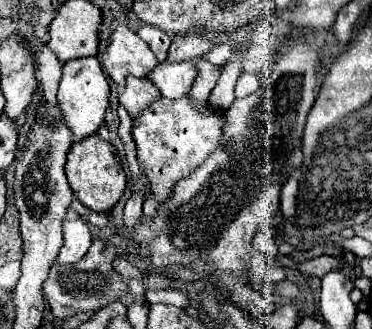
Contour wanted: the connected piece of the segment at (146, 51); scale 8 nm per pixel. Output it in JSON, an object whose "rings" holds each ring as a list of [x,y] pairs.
{"rings":[[[127,25],[115,27],[111,45],[107,47],[107,57],[103,61],[105,71],[115,83],[125,85],[127,75],[147,77],[147,73],[153,71],[155,65],[157,59],[153,51],[143,39],[139,39],[135,31],[131,31]]]}

